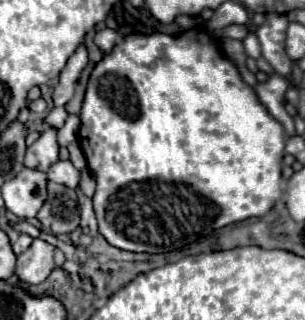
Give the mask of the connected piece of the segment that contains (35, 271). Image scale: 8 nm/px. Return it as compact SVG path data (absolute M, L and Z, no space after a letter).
M33 239L31 247L17 257L17 275L21 281L37 285L55 269L55 247L43 239Z

